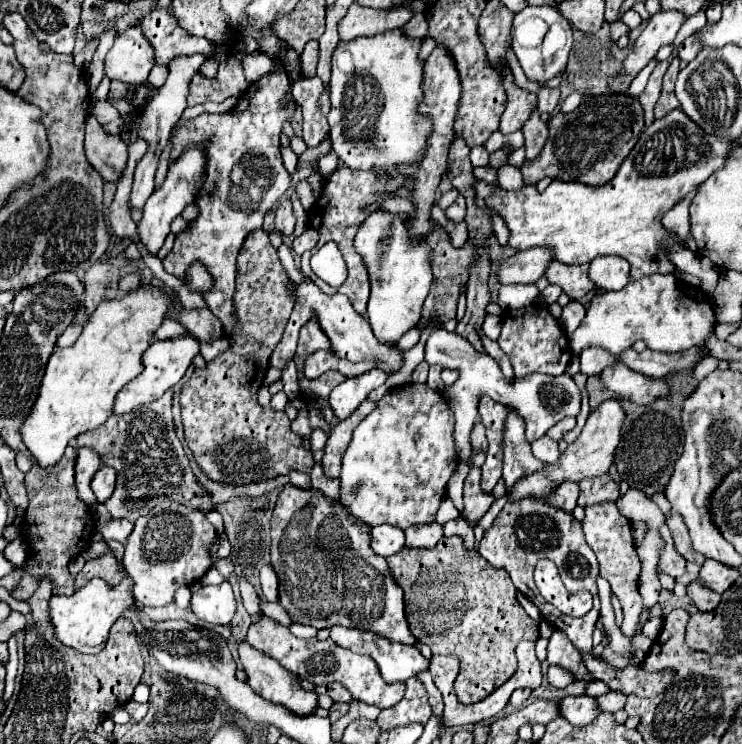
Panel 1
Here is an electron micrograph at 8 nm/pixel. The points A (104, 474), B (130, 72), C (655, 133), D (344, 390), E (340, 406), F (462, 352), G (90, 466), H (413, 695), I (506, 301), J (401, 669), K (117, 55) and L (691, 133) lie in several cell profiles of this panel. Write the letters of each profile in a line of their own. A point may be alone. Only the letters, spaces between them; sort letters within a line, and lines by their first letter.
A
B K
C L
D E
F
G
H
I
J

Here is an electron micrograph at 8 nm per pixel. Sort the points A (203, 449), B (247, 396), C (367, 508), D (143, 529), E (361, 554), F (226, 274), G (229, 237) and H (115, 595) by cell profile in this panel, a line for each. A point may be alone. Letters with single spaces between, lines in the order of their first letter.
A B
C
D
E
F G
H

